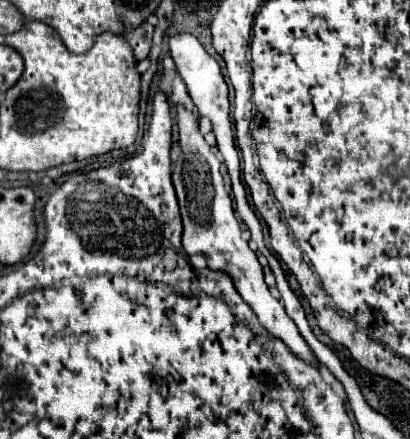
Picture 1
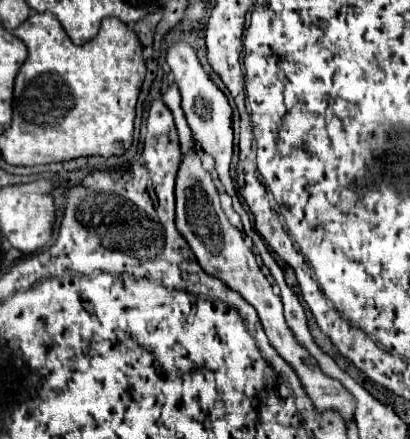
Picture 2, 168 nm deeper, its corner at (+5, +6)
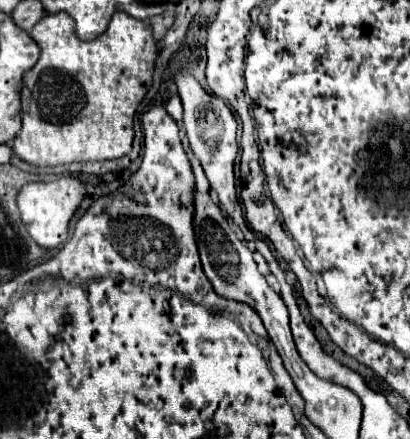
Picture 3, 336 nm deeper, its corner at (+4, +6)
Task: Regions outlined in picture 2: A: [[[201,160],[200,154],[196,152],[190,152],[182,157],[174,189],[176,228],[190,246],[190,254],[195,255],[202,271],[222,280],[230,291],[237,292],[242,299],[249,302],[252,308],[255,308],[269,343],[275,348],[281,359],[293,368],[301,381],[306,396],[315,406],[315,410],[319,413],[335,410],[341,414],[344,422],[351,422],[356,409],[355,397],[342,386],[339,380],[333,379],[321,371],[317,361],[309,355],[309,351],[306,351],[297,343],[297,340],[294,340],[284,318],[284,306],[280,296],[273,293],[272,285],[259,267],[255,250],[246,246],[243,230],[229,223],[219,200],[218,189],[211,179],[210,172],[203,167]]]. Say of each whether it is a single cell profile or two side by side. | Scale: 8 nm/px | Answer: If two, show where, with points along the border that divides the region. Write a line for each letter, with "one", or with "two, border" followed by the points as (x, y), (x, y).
A: one

